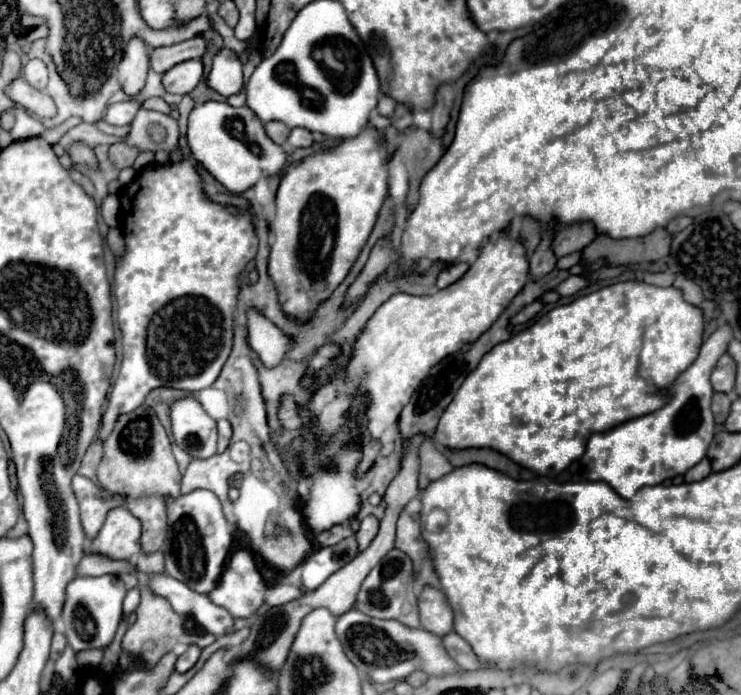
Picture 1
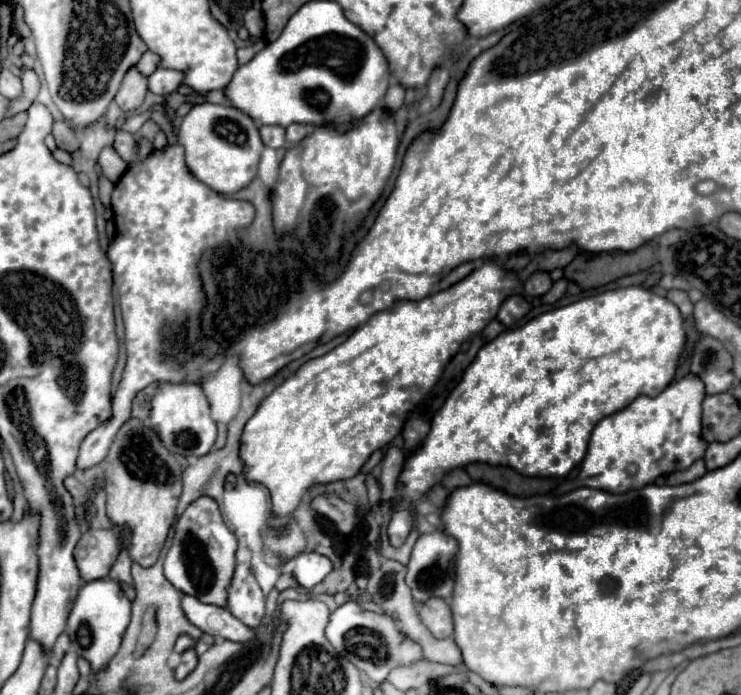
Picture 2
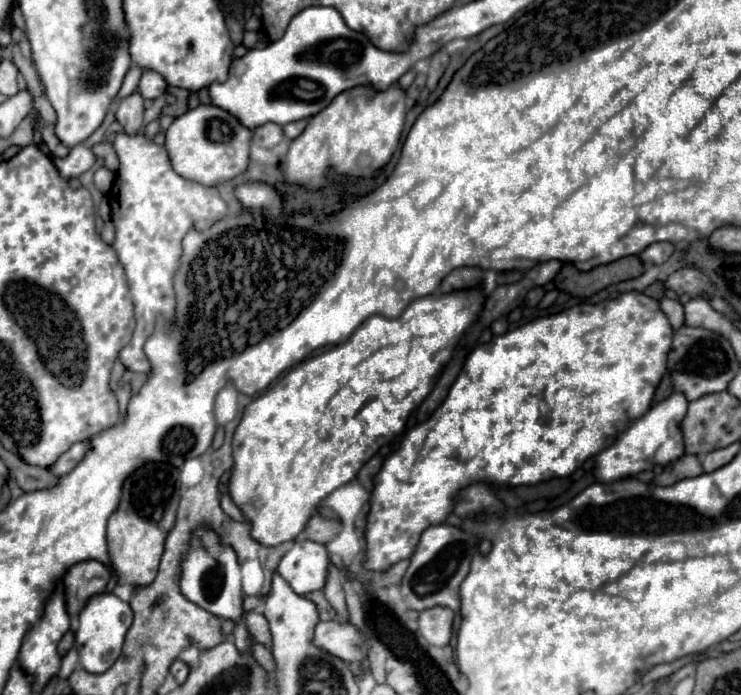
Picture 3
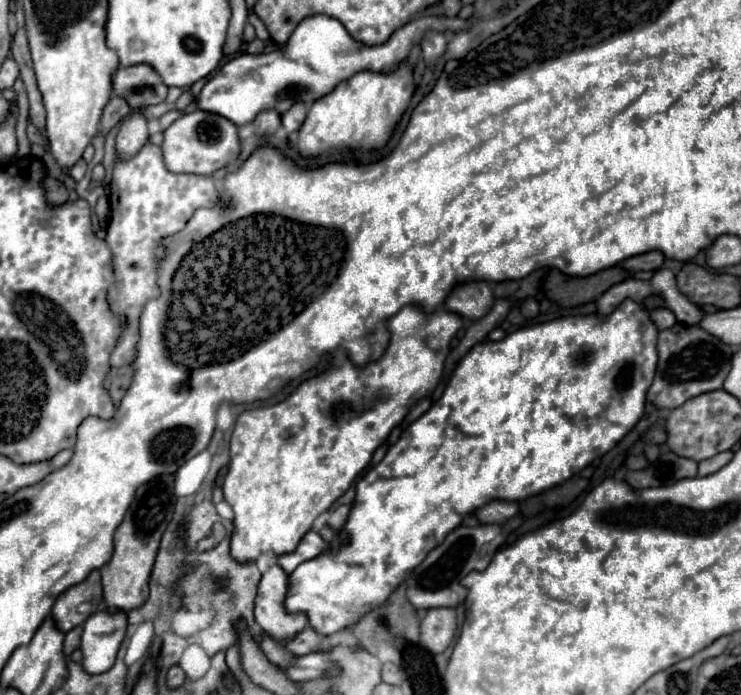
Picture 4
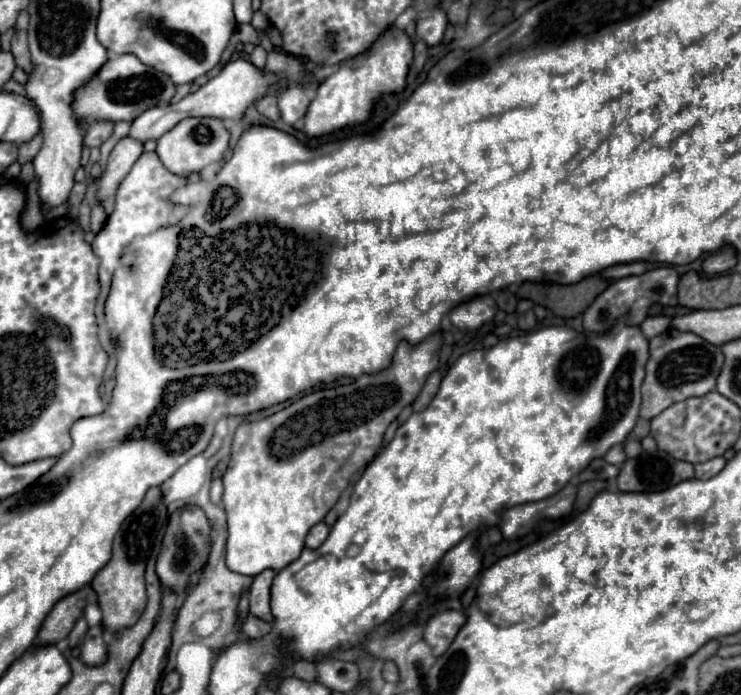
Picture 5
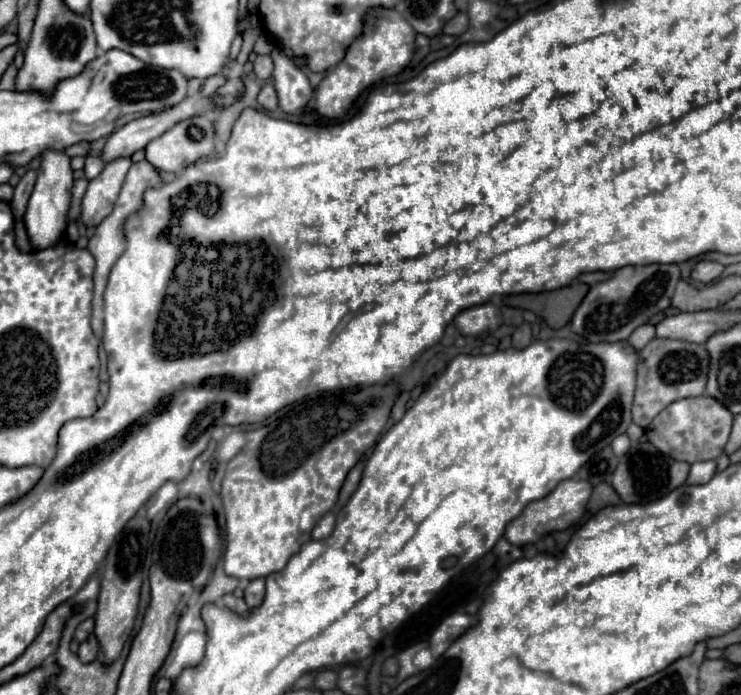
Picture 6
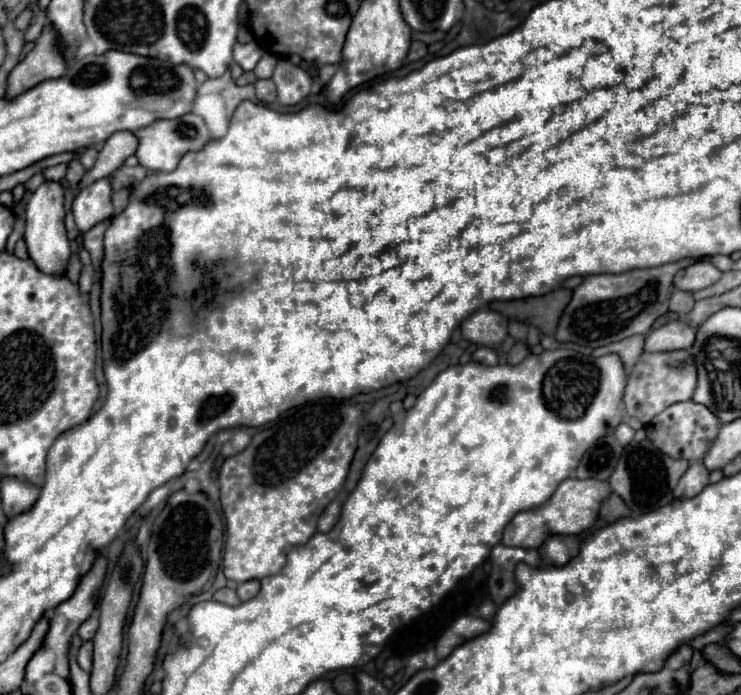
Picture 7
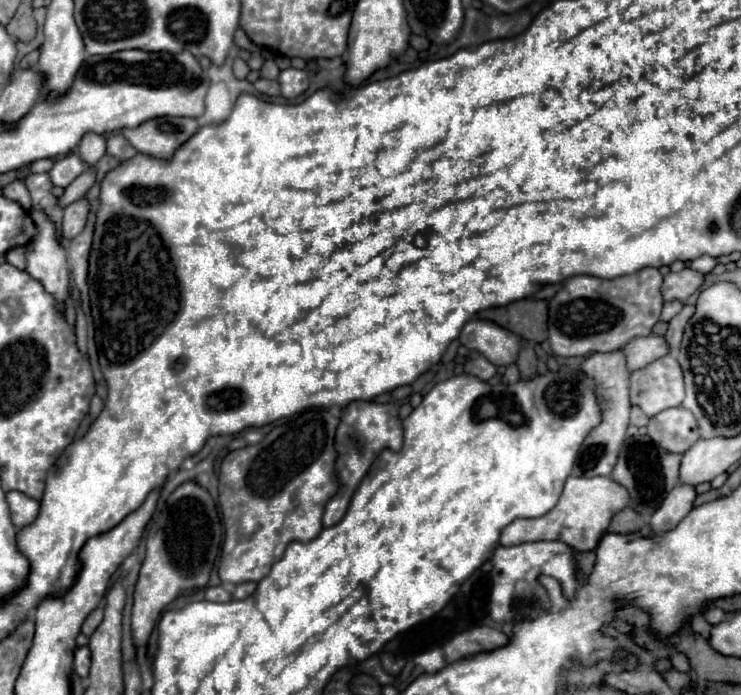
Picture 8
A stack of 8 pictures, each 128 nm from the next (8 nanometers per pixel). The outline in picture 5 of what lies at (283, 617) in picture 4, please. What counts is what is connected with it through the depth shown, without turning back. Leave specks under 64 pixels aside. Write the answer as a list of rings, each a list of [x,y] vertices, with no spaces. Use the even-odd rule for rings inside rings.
[[[264,570],[260,572],[250,588],[250,614],[264,622],[272,622],[274,616],[270,612],[270,586],[276,576],[276,570]]]

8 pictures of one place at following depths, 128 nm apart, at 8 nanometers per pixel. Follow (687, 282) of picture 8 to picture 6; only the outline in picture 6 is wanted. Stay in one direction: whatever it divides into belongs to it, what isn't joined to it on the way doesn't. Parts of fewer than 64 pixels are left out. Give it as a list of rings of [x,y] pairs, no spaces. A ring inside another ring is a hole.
[[[698,262],[696,268],[692,270],[692,278],[702,284],[708,284],[716,280],[722,272],[724,272],[724,266],[720,262]]]

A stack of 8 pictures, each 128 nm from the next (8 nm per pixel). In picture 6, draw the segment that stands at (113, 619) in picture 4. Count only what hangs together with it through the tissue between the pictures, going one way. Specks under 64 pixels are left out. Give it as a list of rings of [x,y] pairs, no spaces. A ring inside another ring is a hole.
[[[90,634],[90,636],[80,644],[78,656],[80,656],[80,660],[82,660],[82,662],[92,662],[92,660],[96,660],[96,658],[98,658],[98,650],[100,650],[98,640],[96,640],[96,636],[94,636],[94,634]]]

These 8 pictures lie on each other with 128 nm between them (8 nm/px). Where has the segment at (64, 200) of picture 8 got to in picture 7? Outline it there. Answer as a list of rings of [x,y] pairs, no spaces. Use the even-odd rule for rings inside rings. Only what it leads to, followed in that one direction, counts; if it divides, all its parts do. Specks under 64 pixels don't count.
[[[130,130],[114,132],[104,142],[104,148],[100,150],[100,156],[98,156],[94,168],[84,174],[76,192],[80,192],[90,182],[94,182],[98,178],[106,178],[112,172],[116,172],[124,164],[124,160],[136,152],[136,148],[138,148],[138,136],[134,132],[130,132]]]

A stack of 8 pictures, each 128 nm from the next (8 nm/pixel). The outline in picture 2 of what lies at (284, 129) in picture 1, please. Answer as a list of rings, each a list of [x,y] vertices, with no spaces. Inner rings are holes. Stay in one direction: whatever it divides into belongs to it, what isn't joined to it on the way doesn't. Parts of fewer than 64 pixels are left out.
[[[262,126],[260,136],[270,148],[282,148],[286,144],[286,130],[282,126]]]

